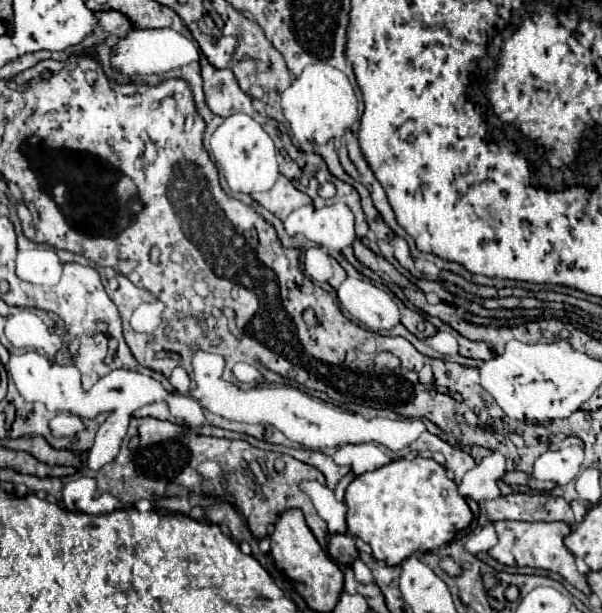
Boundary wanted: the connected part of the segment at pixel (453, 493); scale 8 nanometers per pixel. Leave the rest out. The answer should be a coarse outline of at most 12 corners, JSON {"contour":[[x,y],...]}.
{"contour":[[397,459],[345,489],[349,533],[399,565],[473,519],[445,469]]}

